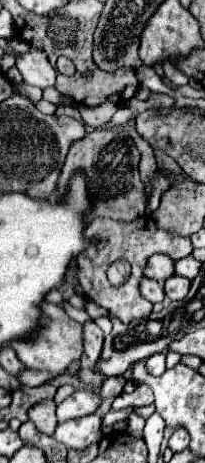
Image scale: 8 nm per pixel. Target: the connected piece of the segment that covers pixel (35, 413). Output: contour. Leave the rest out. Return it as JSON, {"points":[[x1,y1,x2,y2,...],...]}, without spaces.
{"points":[[44,400,44,402,36,404,34,408,30,408,28,416,40,432,44,432,48,436,54,434,54,428,58,424,56,422,56,404,54,404,54,400]]}

